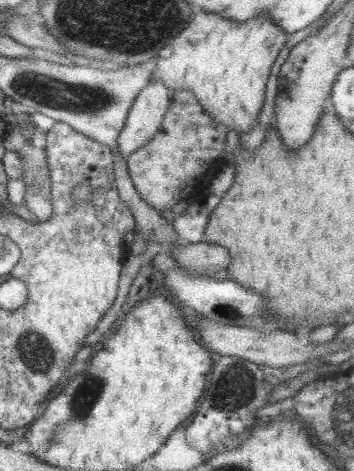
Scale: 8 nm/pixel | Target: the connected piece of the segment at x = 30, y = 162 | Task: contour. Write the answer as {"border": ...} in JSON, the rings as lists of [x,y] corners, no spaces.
{"border":[[[25,144],[17,151],[22,158],[22,179],[26,183],[26,204],[40,222],[48,221],[54,213],[53,181],[45,147],[38,148]]]}

